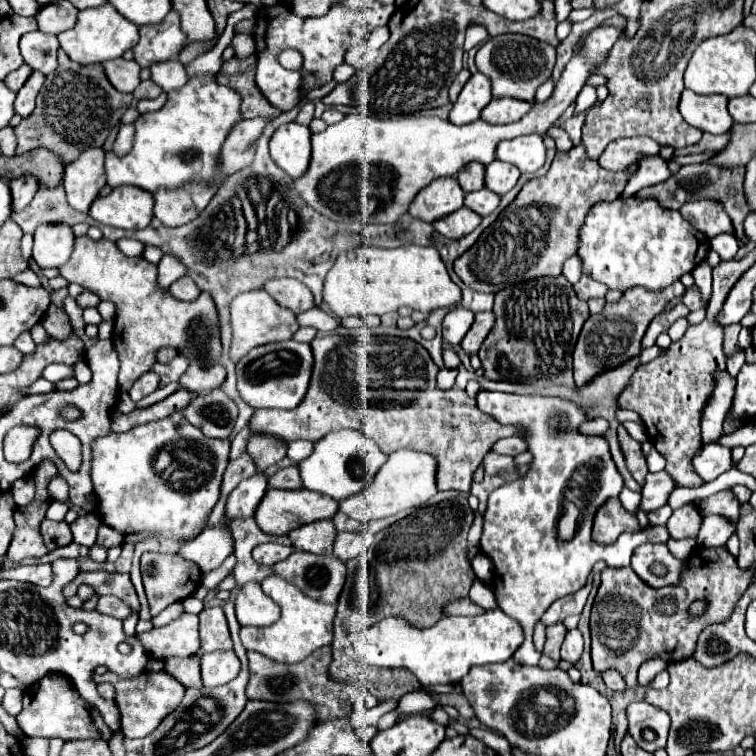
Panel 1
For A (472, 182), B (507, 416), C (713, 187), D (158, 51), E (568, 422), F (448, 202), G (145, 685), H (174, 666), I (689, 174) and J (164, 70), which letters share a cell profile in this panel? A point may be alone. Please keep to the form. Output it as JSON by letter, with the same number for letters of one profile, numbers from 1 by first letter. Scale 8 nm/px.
{"A":1,"B":2,"C":3,"D":4,"E":2,"F":5,"G":6,"H":7,"I":3,"J":8}

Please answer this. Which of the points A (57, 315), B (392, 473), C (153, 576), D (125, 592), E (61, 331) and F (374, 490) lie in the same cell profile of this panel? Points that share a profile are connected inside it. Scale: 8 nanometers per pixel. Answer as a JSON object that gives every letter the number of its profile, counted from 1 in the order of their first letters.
{"A":1,"B":2,"C":3,"D":4,"E":1,"F":2}

